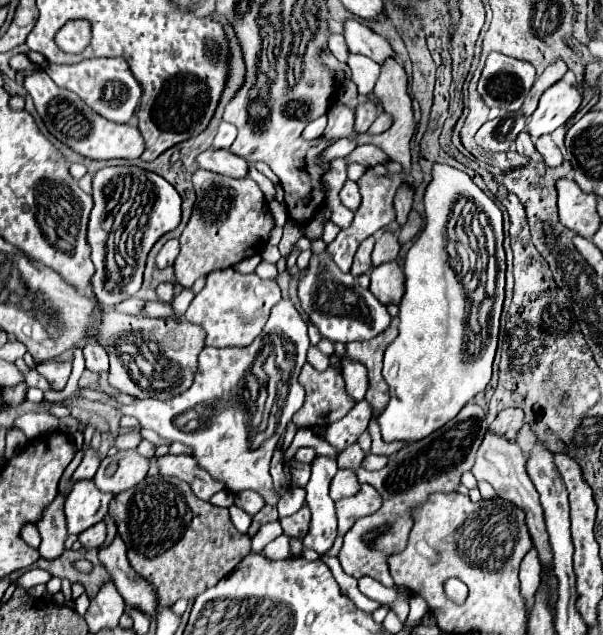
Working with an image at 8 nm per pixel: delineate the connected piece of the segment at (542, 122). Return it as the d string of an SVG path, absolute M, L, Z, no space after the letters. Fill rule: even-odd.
M563 79L551 85L541 101L537 111L527 119L527 133L535 141L541 135L553 133L557 127L565 125L581 107L583 95L577 87L567 85Z

